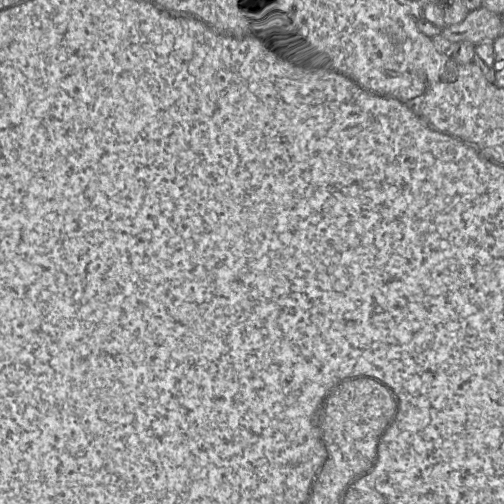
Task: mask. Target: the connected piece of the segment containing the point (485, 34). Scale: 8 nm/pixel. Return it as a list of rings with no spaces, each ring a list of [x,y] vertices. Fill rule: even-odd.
[[[482,6],[470,11],[460,23],[444,28],[440,35],[453,43],[468,41],[477,45],[484,41],[494,42],[501,35],[501,27],[502,15]]]

